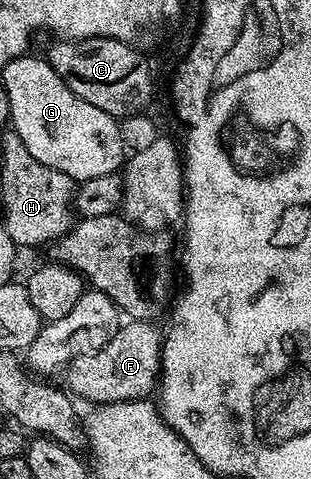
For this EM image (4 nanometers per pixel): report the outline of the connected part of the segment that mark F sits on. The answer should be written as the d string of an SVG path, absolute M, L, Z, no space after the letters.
M129 320L94 354L81 354L64 371L63 386L70 395L86 398L89 404L136 402L150 397L159 382L163 334L149 320Z

